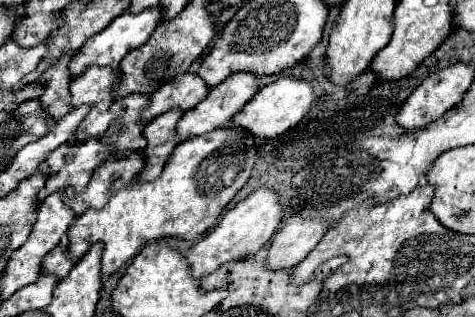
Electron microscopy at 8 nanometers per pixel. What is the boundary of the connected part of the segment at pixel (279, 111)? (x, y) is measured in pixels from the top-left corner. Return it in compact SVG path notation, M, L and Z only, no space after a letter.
M278 76L274 82L260 88L258 94L232 118L230 124L240 124L242 128L248 128L248 132L252 132L256 138L276 138L278 134L294 128L314 104L316 94L312 82L300 76Z

